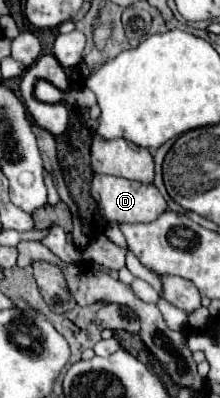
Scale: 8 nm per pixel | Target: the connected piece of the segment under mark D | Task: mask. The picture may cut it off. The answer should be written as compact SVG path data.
M95 174L90 192L95 202L99 202L100 214L107 221L115 221L115 223L151 223L167 209L167 203L155 185L137 183L123 177Z

